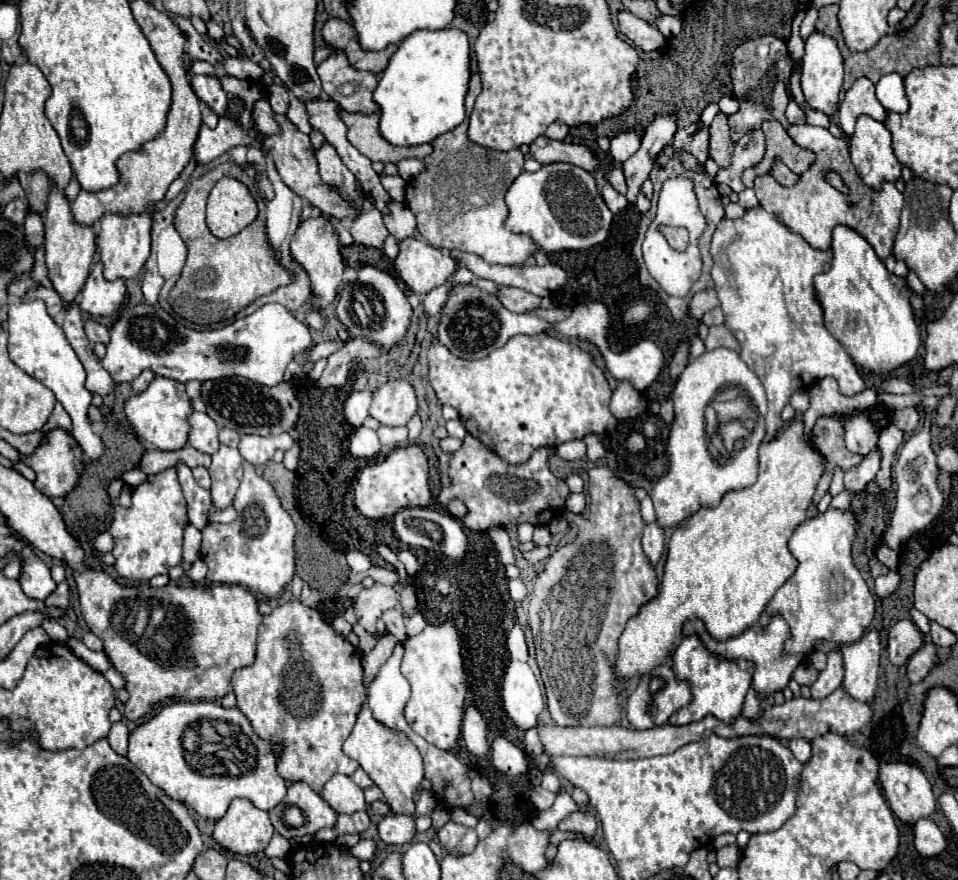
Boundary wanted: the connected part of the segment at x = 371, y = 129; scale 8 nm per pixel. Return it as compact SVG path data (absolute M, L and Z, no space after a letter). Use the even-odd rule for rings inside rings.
M339 112L341 120L347 126L347 140L371 162L401 162L405 158L419 158L423 160L425 156L431 154L431 144L421 144L413 148L401 148L393 146L387 140L381 138L379 134L379 114L351 114L351 112Z

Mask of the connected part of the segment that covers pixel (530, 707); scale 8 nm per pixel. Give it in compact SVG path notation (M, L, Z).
M513 660L503 676L503 704L509 718L521 728L531 730L545 708L543 694L527 662Z

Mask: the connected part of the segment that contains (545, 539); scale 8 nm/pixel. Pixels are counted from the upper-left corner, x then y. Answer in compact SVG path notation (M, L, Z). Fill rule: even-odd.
M537 524L533 532L533 544L535 546L547 546L551 542L551 532L545 524Z

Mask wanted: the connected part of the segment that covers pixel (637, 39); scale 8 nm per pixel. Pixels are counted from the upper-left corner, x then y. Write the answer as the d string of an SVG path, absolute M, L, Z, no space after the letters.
M619 10L617 18L619 18L619 30L641 50L653 52L665 44L665 36L655 26L633 16L631 12Z

